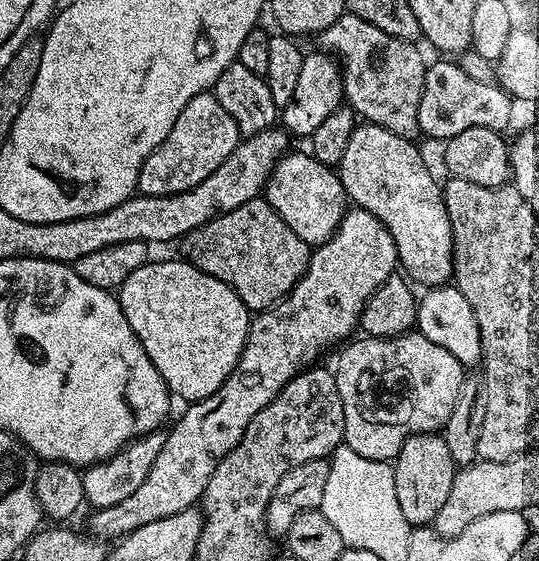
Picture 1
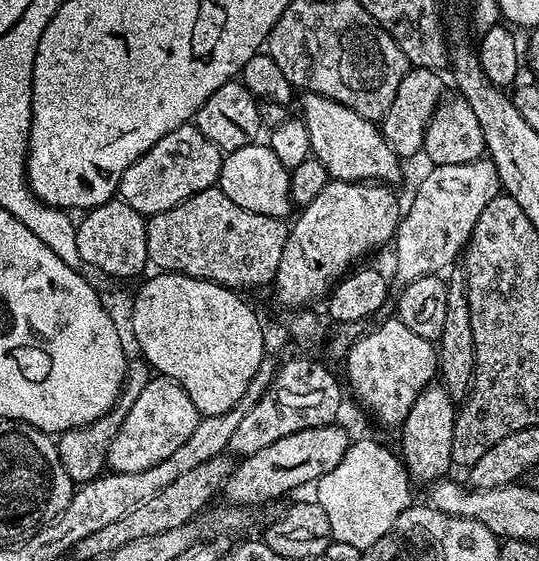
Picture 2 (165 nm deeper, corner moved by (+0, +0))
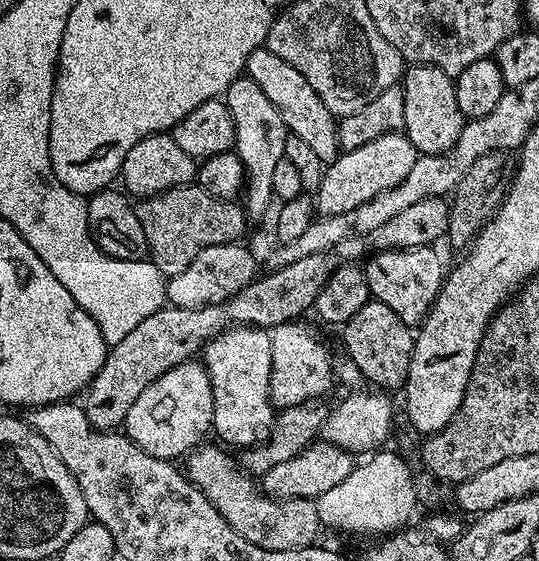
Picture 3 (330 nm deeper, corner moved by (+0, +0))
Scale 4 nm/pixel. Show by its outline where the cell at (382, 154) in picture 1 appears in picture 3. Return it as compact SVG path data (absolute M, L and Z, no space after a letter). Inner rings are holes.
M265 46L256 48L254 54L250 54L244 72L254 82L258 82L258 87L266 94L266 98L270 98L270 102L274 102L278 114L282 114L285 128L291 135L306 142L322 161L331 162L336 159L340 147L336 137L337 121L332 112L326 110L326 106L322 106L322 98L318 98L318 94L314 94L310 82L306 82L306 78L302 78L302 74L298 74L298 70L294 70L294 66L282 62L282 58L278 58L278 54L274 54Z

